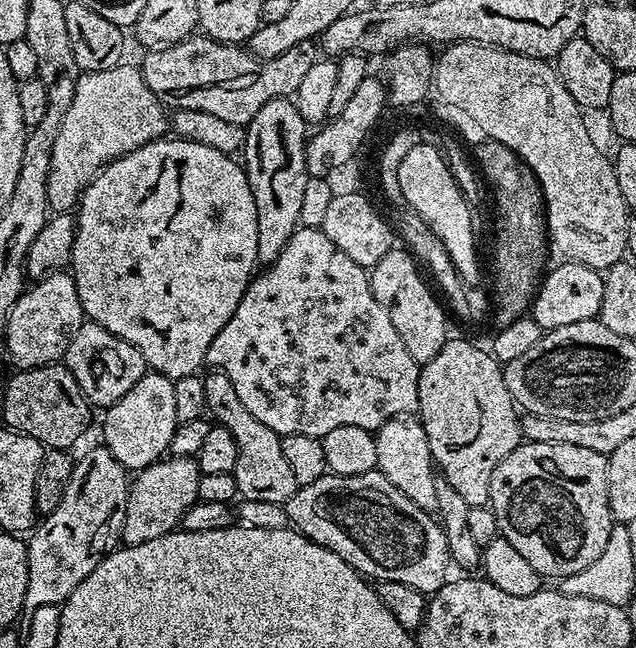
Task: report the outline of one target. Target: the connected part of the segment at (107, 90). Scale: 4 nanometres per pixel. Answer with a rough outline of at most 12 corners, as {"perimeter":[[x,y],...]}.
{"perimeter":[[143,71],[83,73],[62,118],[49,209],[72,212],[101,168],[161,139]]}

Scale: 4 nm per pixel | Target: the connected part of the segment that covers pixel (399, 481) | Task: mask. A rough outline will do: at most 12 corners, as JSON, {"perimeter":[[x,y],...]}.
{"perimeter":[[401,414],[375,429],[378,471],[435,513],[430,442]]}

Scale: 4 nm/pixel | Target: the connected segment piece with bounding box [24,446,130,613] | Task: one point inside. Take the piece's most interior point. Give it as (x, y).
(63, 547)

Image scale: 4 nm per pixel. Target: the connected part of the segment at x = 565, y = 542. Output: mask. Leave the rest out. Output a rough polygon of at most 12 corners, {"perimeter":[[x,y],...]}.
{"perimeter":[[522,442],[490,478],[504,536],[541,577],[610,542],[608,457]]}

